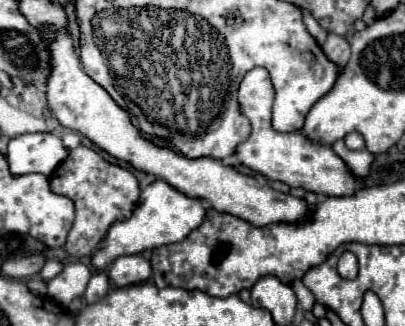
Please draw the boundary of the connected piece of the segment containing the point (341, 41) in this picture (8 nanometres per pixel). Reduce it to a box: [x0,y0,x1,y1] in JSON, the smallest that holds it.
[323,32,351,66]

